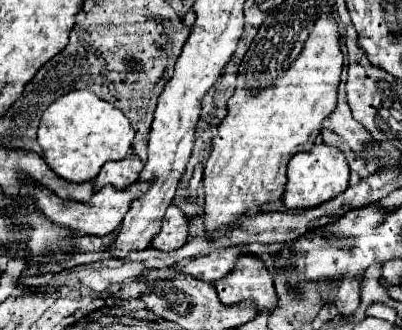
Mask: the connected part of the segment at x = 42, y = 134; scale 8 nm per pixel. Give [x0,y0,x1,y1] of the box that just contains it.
[38,90,134,182]

